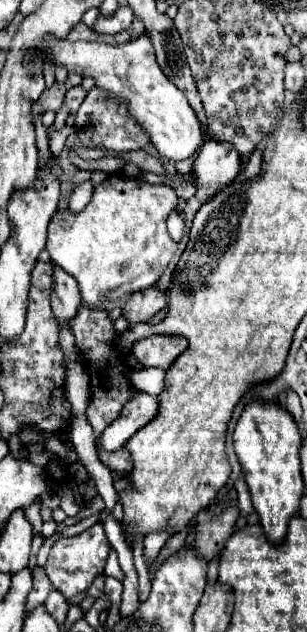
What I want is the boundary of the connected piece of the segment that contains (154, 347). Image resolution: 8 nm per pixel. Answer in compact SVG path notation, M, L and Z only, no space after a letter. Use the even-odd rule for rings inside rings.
M148 336L132 344L132 356L142 366L156 366L166 370L186 346L188 342L180 336Z

